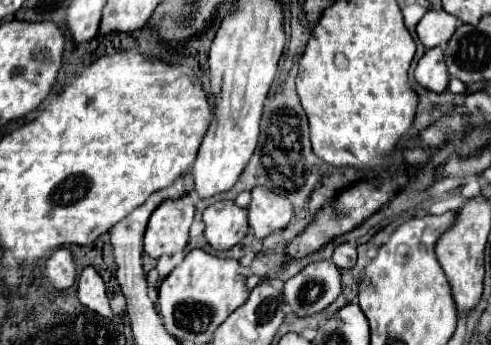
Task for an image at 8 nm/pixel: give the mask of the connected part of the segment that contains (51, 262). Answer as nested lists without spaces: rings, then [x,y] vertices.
[[[58,249],[46,259],[44,277],[52,287],[56,287],[56,291],[64,291],[74,285],[76,267],[70,249]]]

